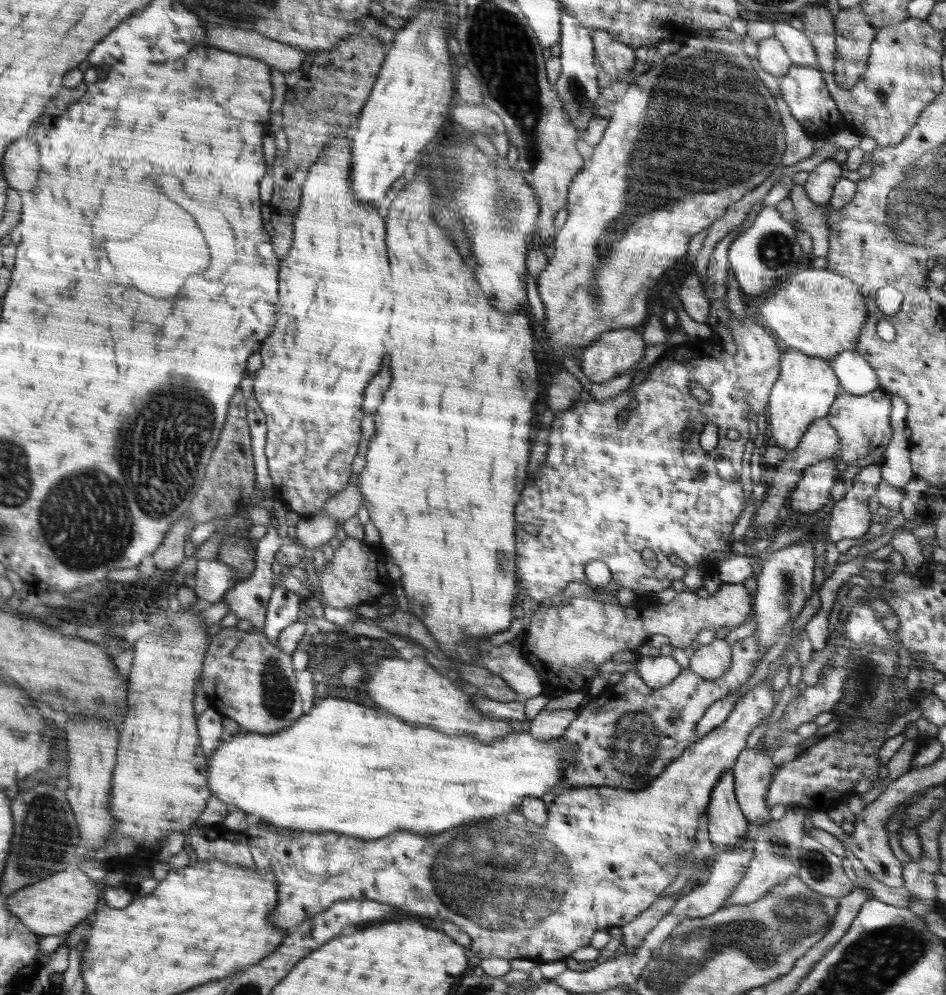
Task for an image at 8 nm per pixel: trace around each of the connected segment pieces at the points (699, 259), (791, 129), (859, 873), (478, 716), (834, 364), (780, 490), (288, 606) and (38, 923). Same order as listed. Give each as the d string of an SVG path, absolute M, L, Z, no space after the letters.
M774 169L771 175L760 185L745 194L738 202L726 209L726 212L718 219L715 220L706 230L707 237L704 239L700 252L694 255L696 261L695 273L700 273L702 276L702 284L705 282L705 272L708 268L708 263L713 253L715 244L720 242L734 227L738 227L747 217L750 208L754 204L758 204L764 200L768 191L778 182L781 178L778 169Z
M775 96L775 103L785 128L785 153L781 158L783 166L792 166L800 160L812 156L814 151L814 138L809 136L792 116L787 102L780 96Z
M845 848L845 856L853 866L856 876L863 881L872 891L873 897L879 899L881 902L890 904L899 908L907 907L908 903L912 901L911 894L904 886L899 888L890 888L882 882L872 878L870 872L866 870L860 860L856 858L850 850Z
M396 656L390 660L378 662L374 675L370 677L368 694L376 704L386 708L390 714L424 726L434 726L442 734L472 734L482 742L494 742L512 734L509 721L493 719L475 707L471 695L461 691L448 677L440 676L432 666L422 658L412 660Z
M846 350L828 363L842 393L862 396L880 388L874 368L856 351Z
M825 417L812 422L812 424L808 426L808 430L803 434L797 448L788 450L788 454L786 454L782 462L773 468L774 474L772 486L767 491L764 502L754 513L756 518L754 518L754 521L751 522L750 525L753 535L760 535L763 533L763 529L755 528L766 528L776 522L778 519L778 511L783 507L786 499L790 497L790 493L793 491L794 486L797 486L797 483L801 479L803 470L817 462L835 458L839 452L839 446L840 437L836 430L830 426Z
M283 584L273 588L266 607L266 623L263 628L263 633L271 643L277 646L280 632L299 621L299 615L302 613L299 604L302 600L303 598L287 590Z
M75 866L53 874L34 886L28 886L26 890L16 892L8 900L9 909L17 914L31 931L43 937L68 933L95 912L96 904L98 892L94 881Z

